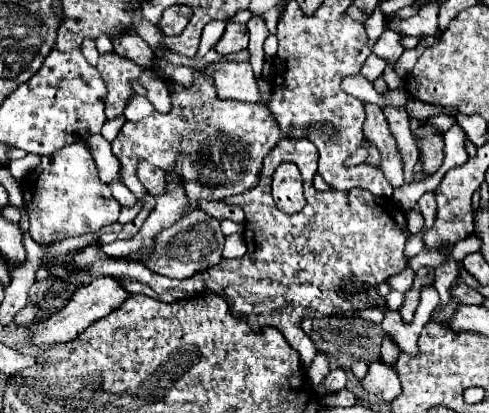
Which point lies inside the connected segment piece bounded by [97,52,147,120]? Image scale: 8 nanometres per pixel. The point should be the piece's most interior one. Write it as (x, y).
(118, 72)

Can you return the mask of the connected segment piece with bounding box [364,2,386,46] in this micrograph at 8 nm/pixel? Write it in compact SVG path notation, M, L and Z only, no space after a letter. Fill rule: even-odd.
M379 2L373 13L364 23L369 38L369 46L373 46L375 40L377 40L377 38L385 31L384 18L385 16L381 12Z

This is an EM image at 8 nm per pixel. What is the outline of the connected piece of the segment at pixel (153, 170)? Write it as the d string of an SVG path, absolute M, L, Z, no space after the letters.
M143 160L137 168L137 178L143 182L143 186L153 194L161 194L165 192L165 172L153 164L149 164L147 160Z

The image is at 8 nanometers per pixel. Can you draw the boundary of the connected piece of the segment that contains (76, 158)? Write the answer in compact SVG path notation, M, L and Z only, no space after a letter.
M69 144L53 156L43 156L41 164L23 180L25 204L31 216L31 236L37 244L59 242L71 236L95 232L101 226L113 224L119 218L121 206L111 190L101 184L89 146Z

